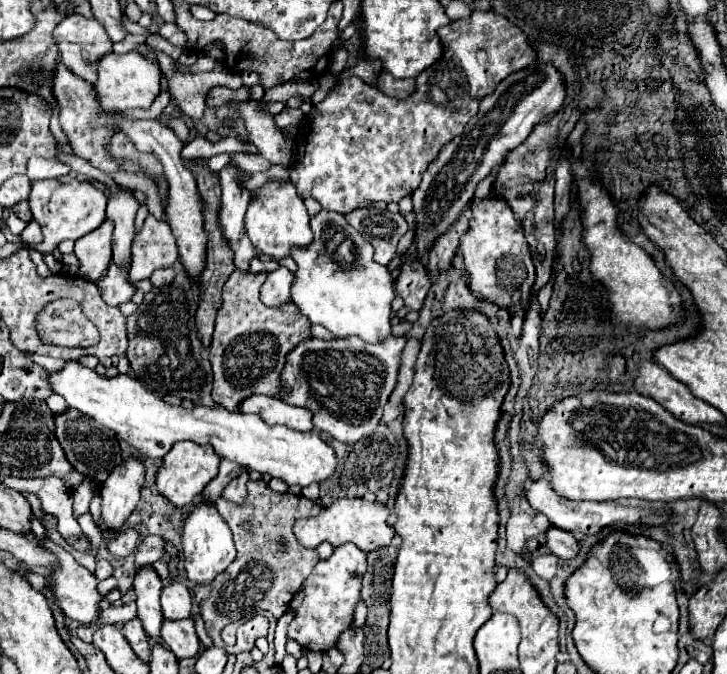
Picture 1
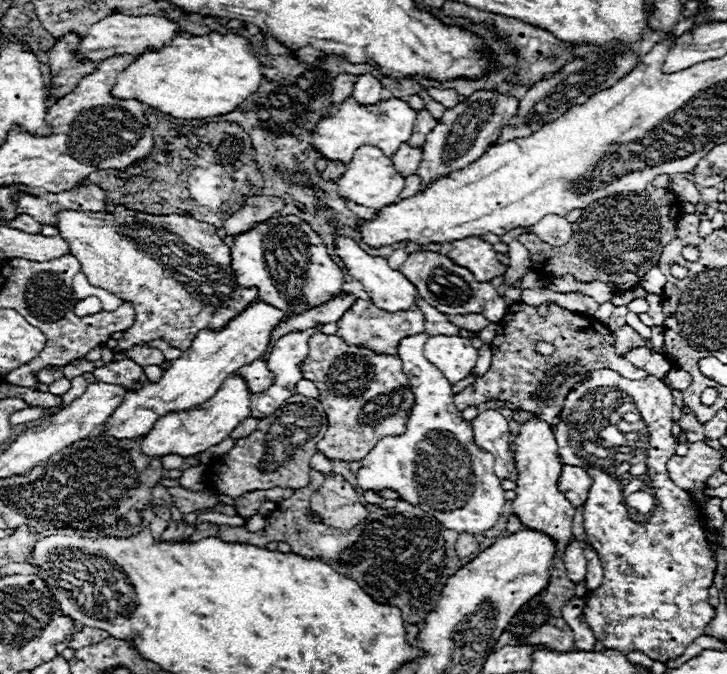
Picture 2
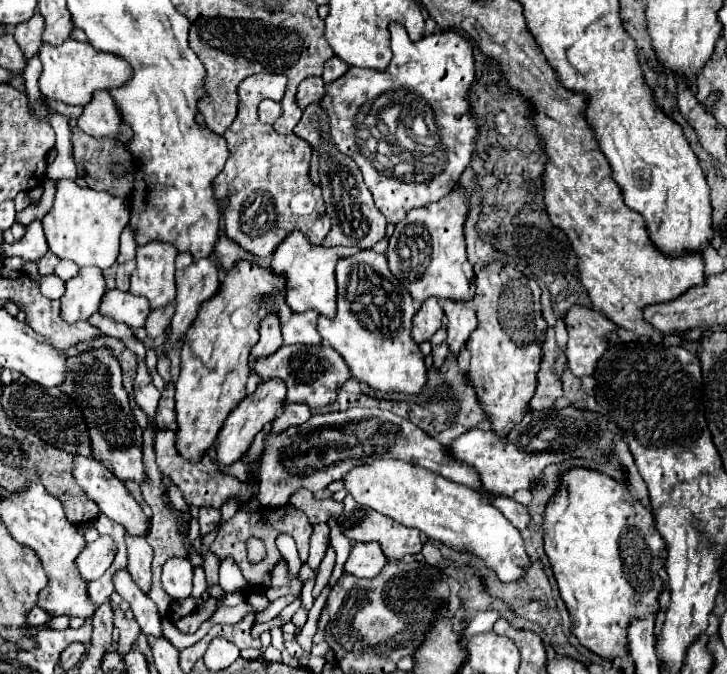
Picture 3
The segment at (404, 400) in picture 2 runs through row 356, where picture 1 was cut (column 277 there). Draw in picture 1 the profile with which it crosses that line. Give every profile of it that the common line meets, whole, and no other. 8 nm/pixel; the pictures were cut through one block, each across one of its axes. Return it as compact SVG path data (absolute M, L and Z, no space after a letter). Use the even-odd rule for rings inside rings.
M232 272L224 284L222 306L214 322L214 338L210 344L210 364L214 372L212 398L230 412L238 412L238 402L250 394L276 398L282 390L280 376L286 366L286 354L298 346L298 342L312 338L310 322L306 322L298 306L290 302L286 306L268 308L260 302L262 280L266 280L266 272Z

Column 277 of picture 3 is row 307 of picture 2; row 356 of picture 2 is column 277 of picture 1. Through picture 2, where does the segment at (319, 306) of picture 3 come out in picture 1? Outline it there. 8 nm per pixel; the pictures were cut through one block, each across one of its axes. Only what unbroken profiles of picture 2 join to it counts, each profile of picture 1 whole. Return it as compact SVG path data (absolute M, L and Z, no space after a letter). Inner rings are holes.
M270 180L256 190L256 196L248 206L246 232L256 250L280 262L290 256L292 246L308 246L312 242L312 230L308 226L308 220L308 210L304 206L304 200L296 194L294 184Z

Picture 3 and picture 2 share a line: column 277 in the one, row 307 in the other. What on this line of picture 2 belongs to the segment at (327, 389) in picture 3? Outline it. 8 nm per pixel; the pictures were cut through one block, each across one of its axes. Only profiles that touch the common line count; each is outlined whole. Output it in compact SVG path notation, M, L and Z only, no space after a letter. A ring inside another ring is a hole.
M358 298L358 302L336 324L338 324L336 334L342 336L346 342L356 344L356 346L366 346L366 348L370 348L374 352L392 354L392 356L396 356L398 342L404 336L424 332L424 316L418 310L414 310L414 312L412 310L402 310L402 312L390 314L386 310L376 308L370 300L362 300L362 298Z

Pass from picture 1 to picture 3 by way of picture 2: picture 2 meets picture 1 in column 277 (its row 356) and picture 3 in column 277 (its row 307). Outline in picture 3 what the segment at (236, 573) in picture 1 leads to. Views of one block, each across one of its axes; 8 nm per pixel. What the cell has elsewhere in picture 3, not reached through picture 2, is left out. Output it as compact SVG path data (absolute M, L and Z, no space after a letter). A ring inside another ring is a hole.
M292 504L282 506L282 508L274 508L274 512L270 512L270 510L264 510L264 512L260 512L260 514L236 512L234 518L228 520L228 522L222 526L222 530L218 532L218 536L216 536L216 540L212 542L210 550L212 550L220 560L224 560L224 558L236 560L236 564L240 566L244 578L246 578L246 580L250 582L250 586L256 590L256 588L262 586L264 574L270 572L272 566L274 566L274 562L280 560L280 552L278 552L278 548L276 548L276 544L274 544L274 540L276 540L276 536L278 536L280 532L286 532L286 534L294 536L299 557L302 562L306 562L306 558L308 558L308 538L310 538L310 534L312 534L312 524L308 522L304 510L298 510L298 508L294 508ZM250 536L258 536L258 538L262 538L264 544L266 544L266 550L268 550L268 552L266 552L266 558L264 558L260 564L250 564L250 562L246 560L246 540L248 540Z

